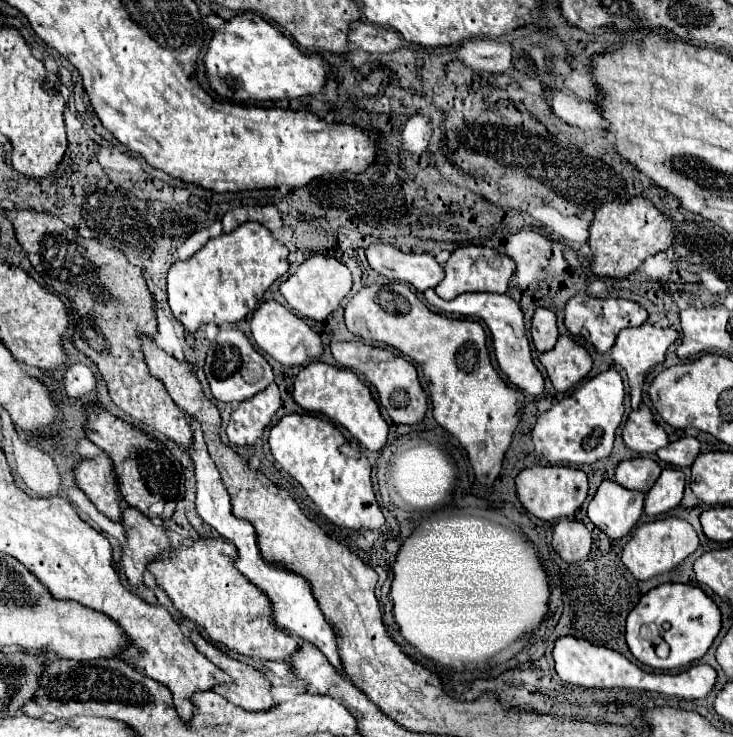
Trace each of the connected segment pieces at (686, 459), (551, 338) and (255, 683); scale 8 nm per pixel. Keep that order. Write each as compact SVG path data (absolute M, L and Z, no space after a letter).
M679 438L679 440L667 444L665 448L657 450L657 456L663 462L667 462L671 466L679 466L679 468L691 466L697 454L699 454L699 440L697 438Z
M537 308L533 314L533 322L531 322L531 340L533 340L535 350L539 354L551 350L557 342L557 336L559 332L557 332L555 314L547 308Z
M191 630L191 642L199 652L203 652L215 666L231 676L231 684L219 684L213 690L225 696L231 704L245 708L245 710L267 710L275 704L271 696L271 682L257 672L253 666L233 660L231 656L223 654L217 646L207 642L197 630Z

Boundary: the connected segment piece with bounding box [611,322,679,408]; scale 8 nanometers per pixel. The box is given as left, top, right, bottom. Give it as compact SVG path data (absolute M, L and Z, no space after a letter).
M645 322L637 328L625 328L619 332L615 346L611 348L611 356L615 360L615 364L619 364L625 374L627 374L627 382L629 382L629 396L631 396L631 406L637 408L641 402L641 386L645 382L645 376L649 372L649 368L663 364L665 360L665 352L667 346L671 346L677 340L679 332L675 328L655 328L653 324Z

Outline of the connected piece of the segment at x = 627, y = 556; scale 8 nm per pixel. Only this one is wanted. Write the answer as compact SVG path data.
M667 516L641 524L631 536L631 540L625 544L621 560L637 580L647 580L657 574L669 572L671 568L681 564L687 556L691 556L697 550L697 546L699 546L699 536L693 530L693 526L681 518Z

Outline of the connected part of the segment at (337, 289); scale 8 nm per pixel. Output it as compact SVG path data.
M315 254L311 258L307 258L303 264L299 264L297 272L291 274L287 280L281 282L279 286L281 294L285 296L287 304L301 316L311 318L311 320L325 320L333 310L337 310L337 306L341 304L341 300L349 294L351 290L351 272L349 268L339 262L337 258L331 256L321 256Z

